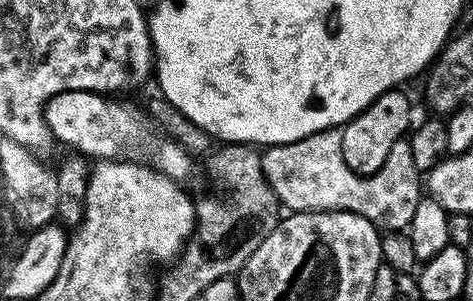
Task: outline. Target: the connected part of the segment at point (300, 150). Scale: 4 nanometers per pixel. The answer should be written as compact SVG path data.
M341 129L321 130L304 140L261 151L262 171L287 211L347 210L359 214L382 232L402 232L416 216L416 204L424 196L424 182L412 161L409 141L392 144L388 160L374 174L354 174L342 155Z

